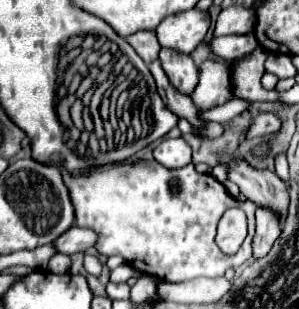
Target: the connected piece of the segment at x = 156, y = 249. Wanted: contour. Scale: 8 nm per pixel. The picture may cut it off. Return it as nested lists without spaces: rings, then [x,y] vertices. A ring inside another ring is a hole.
[[[52,155],[50,165],[64,175],[64,185],[74,205],[76,225],[92,229],[98,235],[94,249],[104,257],[120,255],[136,271],[168,283],[192,281],[196,277],[224,277],[226,269],[238,269],[252,257],[250,243],[254,237],[256,205],[252,201],[240,203],[212,175],[196,173],[192,163],[180,169],[166,169],[156,161],[114,163],[94,167],[82,175],[68,173],[60,155]],[[174,177],[178,177],[182,185],[176,195],[170,193],[168,185]],[[224,207],[240,207],[248,217],[248,241],[242,243],[236,255],[226,255],[214,241]]]

